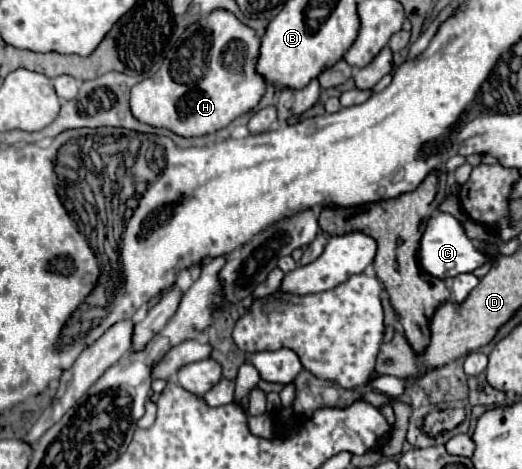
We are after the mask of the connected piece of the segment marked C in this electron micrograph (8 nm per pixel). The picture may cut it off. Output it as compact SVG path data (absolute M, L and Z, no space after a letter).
M440 212L438 216L428 220L422 240L420 240L418 256L420 256L422 268L434 278L446 278L446 276L454 278L458 274L468 274L468 272L474 272L476 268L484 266L484 262L486 262L486 256L482 252L478 252L476 244L464 234L464 228L460 226L460 222L454 216L444 214L444 212Z

